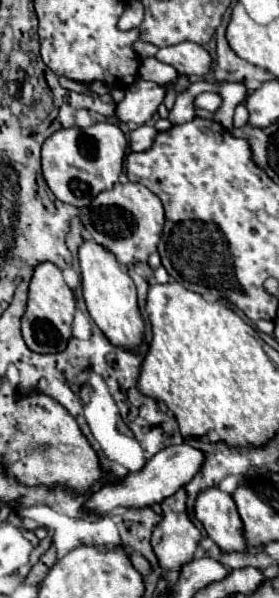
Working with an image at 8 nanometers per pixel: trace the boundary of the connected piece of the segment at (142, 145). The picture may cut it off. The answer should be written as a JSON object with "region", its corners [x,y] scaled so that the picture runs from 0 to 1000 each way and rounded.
{"region":[[[502,209],[466,222],[466,249],[473,253],[530,253],[545,246],[545,236],[559,229],[559,216],[538,209]]]}

